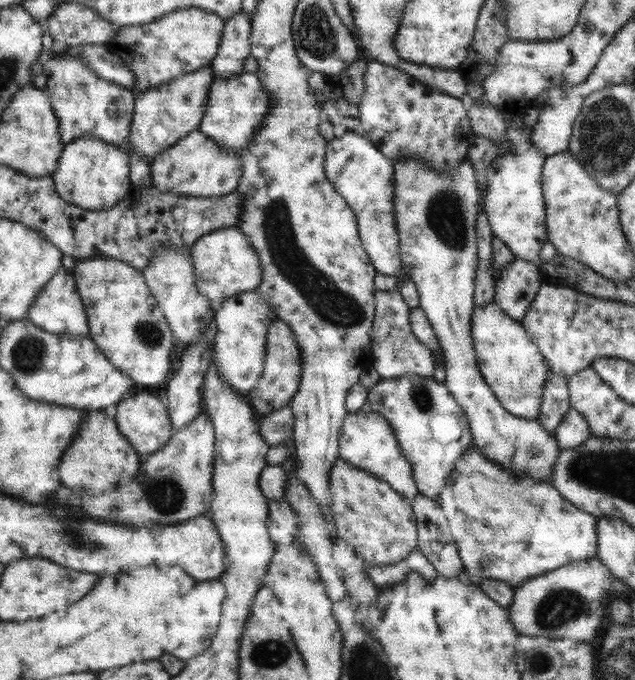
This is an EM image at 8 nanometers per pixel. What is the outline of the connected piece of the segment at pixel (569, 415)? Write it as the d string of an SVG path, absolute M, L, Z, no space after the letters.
M572 407L564 414L562 422L553 430L560 450L576 448L588 440L590 427L584 416Z

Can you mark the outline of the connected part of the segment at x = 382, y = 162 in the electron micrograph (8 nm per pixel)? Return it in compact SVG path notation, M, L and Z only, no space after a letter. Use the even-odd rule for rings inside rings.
M359 129L346 131L342 137L327 141L324 163L327 179L354 211L360 244L368 254L370 263L380 274L405 276L395 222L394 163L394 159L386 158Z

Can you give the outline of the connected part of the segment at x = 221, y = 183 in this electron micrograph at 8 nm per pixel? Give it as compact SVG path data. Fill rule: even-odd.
M198 129L180 138L166 150L161 150L151 162L152 186L160 192L170 192L182 196L219 197L237 189L242 178L240 155L218 146L209 136Z

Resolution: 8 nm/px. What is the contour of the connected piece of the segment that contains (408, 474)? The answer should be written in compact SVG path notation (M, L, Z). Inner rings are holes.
M368 405L356 412L362 428L354 428L354 412L347 413L348 420L343 422L340 429L339 458L387 482L404 499L413 500L419 494L414 473L410 463L400 450L392 425L387 418L376 411L370 418L370 412L366 412L366 409L368 409Z

